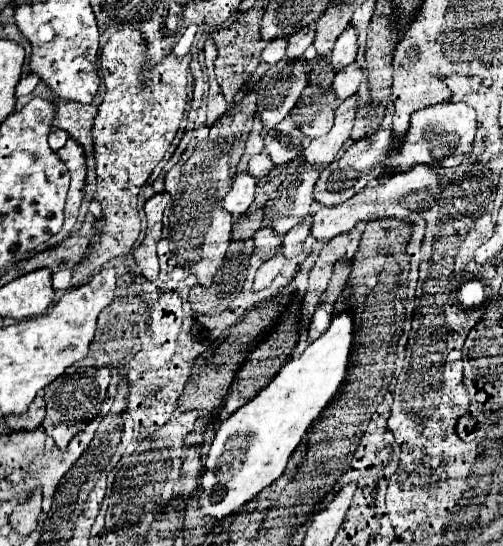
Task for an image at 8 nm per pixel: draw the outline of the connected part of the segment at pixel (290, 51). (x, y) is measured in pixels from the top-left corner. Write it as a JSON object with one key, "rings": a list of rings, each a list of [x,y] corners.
{"rings":[[[315,24],[295,32],[291,38],[289,38],[289,48],[287,48],[287,56],[289,58],[299,58],[311,44],[313,44],[313,38],[315,38]]]}

